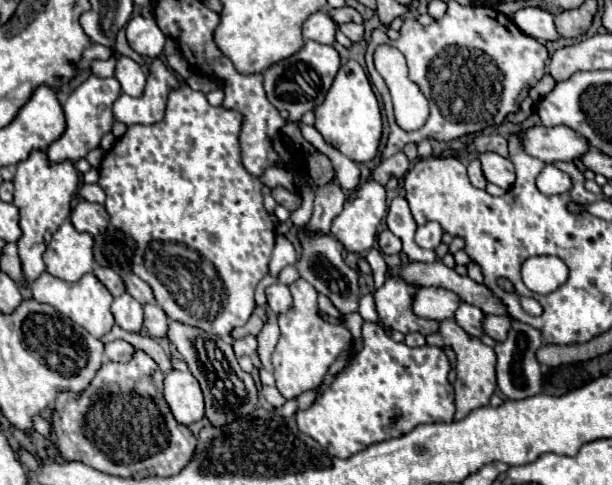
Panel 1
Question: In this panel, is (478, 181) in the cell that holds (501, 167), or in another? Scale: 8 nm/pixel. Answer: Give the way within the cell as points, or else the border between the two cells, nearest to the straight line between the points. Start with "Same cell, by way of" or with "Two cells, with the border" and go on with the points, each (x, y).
Two cells, with the border (479, 157), (484, 176), (486, 177), (486, 180), (489, 183)

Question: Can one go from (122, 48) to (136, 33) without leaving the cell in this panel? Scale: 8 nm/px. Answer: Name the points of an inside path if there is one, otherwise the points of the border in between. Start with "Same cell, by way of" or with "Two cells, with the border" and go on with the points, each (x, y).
Two cells, with the border (124, 28), (130, 48), (132, 48), (134, 52), (137, 52), (138, 54), (140, 54), (140, 56), (145, 57), (145, 59), (149, 61)

